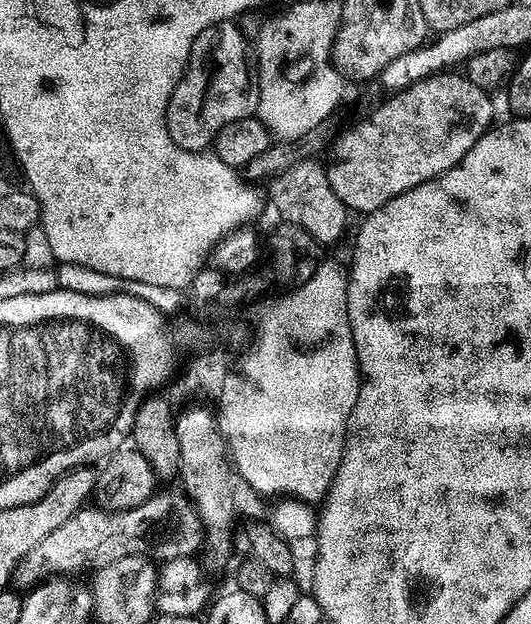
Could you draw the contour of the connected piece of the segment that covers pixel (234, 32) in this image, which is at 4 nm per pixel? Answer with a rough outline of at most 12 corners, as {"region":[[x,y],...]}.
{"region":[[234,21],[204,27],[166,105],[168,135],[209,150],[255,116],[256,69]]}

